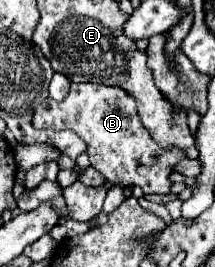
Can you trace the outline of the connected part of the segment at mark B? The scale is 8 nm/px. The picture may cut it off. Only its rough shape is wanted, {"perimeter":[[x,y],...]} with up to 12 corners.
{"perimeter":[[71,83],[37,129],[73,129],[107,181],[171,195],[177,147],[153,143],[121,87]]}

